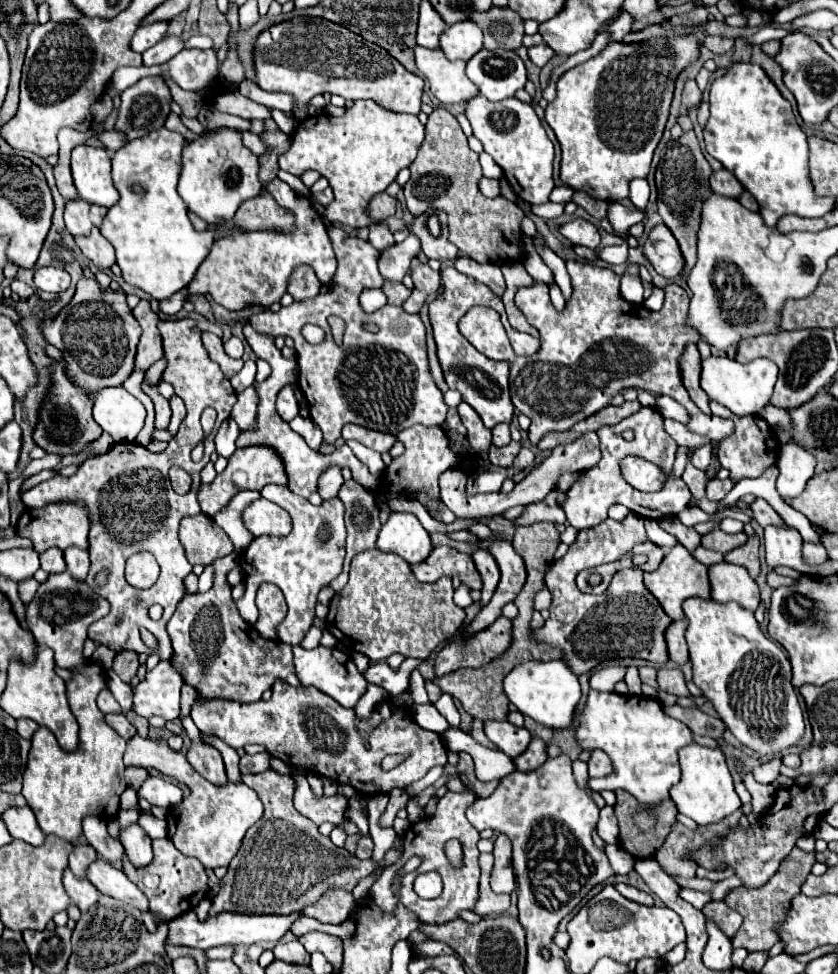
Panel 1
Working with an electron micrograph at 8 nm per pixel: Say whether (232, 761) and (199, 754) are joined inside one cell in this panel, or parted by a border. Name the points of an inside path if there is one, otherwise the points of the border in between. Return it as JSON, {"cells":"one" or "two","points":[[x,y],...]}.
{"cells":"two","points":[[208,744],[215,747],[222,755],[228,782]]}

